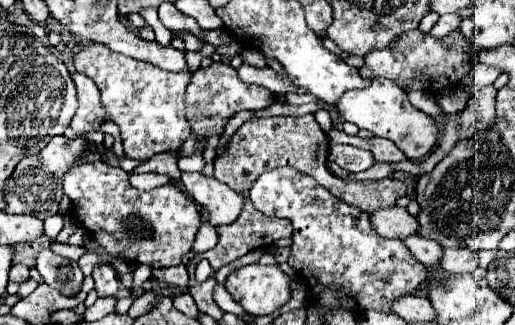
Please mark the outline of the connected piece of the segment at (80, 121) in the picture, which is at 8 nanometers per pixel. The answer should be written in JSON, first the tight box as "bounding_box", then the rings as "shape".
{"bounding_box":[70,73,106,135],"shape":[[[82,73],[72,75],[72,79],[78,89],[78,109],[70,127],[84,135],[90,131],[100,131],[100,125],[106,121],[106,111],[100,105],[98,87],[94,85],[92,79],[82,77]]]}

